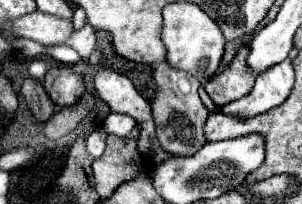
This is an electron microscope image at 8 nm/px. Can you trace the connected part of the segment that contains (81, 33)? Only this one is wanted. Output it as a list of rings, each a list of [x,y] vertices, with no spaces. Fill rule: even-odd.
[[[85,24],[81,30],[75,30],[75,32],[73,32],[73,36],[69,38],[67,44],[69,44],[71,48],[75,48],[81,58],[87,58],[87,50],[93,50],[95,44],[97,44],[97,36],[95,36],[95,34],[97,34],[97,32],[95,32],[89,24]]]

